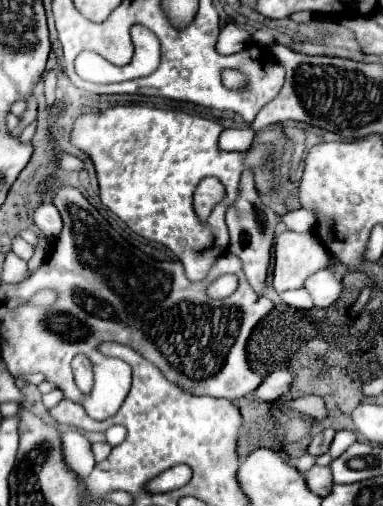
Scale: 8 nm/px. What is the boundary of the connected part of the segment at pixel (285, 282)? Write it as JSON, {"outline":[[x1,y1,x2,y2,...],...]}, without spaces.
{"outline":[[284,232,276,238,274,245,276,256,275,266,272,274,272,285,277,285,279,291,283,292,290,289,298,289,300,286,304,286,305,280,326,268,328,260,330,260,330,254,326,252,324,244,314,236,314,234,308,234,308,232]]}

